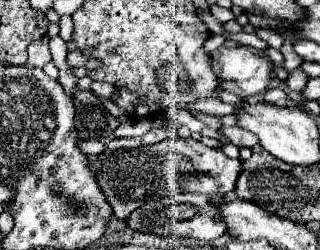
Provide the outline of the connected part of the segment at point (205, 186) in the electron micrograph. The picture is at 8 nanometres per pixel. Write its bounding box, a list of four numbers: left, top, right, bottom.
[88,137,242,221]

